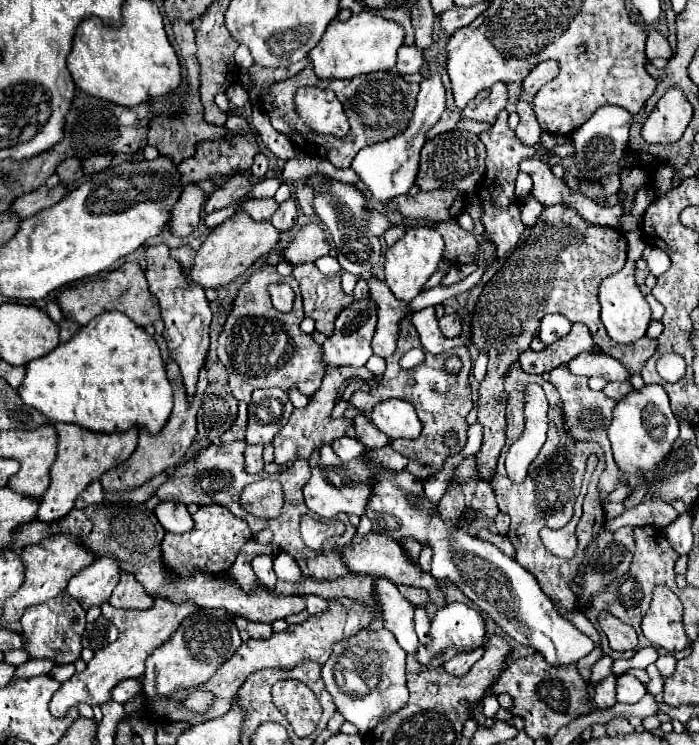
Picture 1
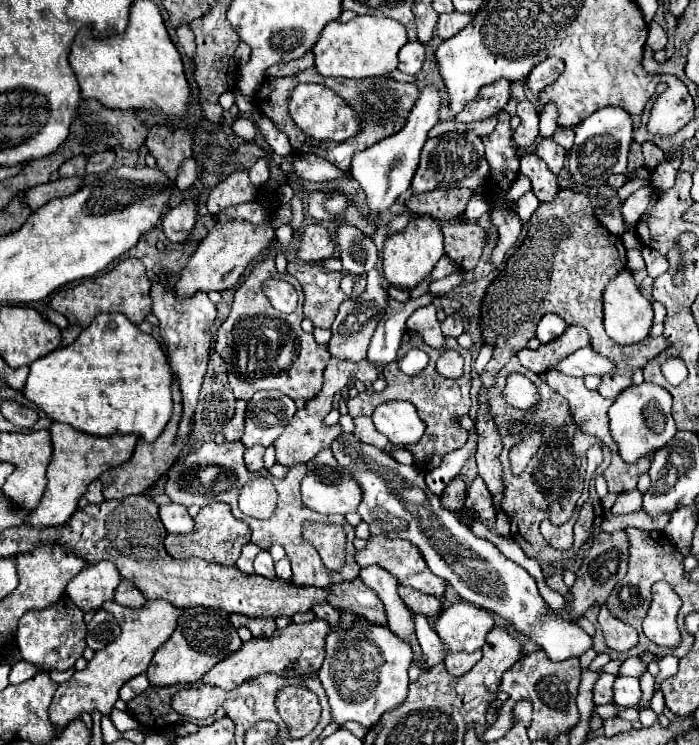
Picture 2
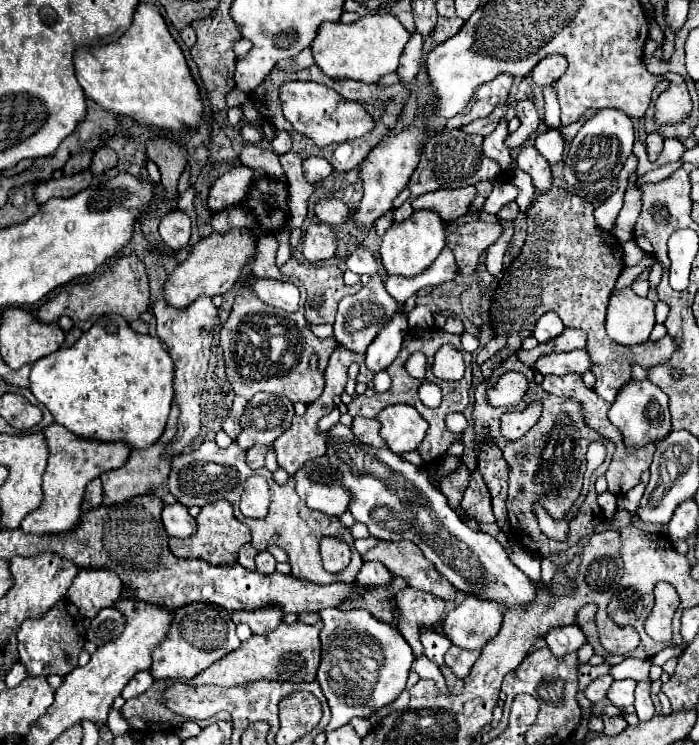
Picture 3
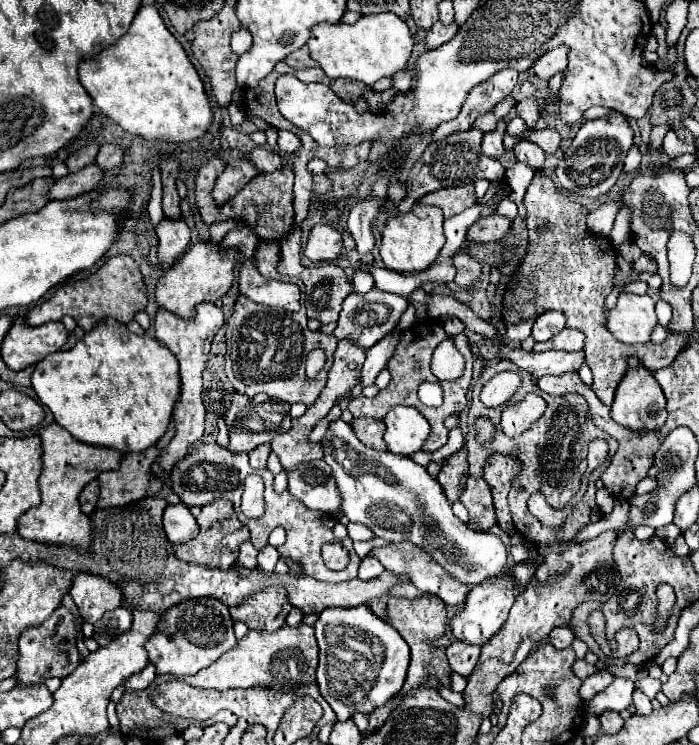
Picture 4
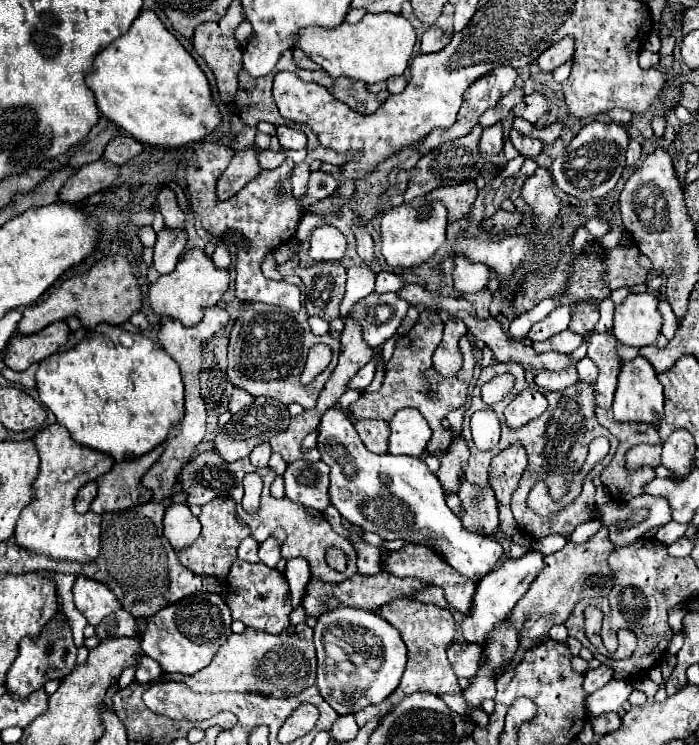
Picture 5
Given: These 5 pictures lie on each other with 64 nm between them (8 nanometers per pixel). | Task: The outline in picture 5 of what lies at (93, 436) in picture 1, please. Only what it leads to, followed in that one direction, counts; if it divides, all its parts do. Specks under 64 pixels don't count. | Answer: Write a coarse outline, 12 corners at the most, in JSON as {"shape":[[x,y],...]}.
{"shape":[[60,424],[36,432],[40,474],[16,544],[96,560],[102,518],[78,514],[80,486],[114,460]]}

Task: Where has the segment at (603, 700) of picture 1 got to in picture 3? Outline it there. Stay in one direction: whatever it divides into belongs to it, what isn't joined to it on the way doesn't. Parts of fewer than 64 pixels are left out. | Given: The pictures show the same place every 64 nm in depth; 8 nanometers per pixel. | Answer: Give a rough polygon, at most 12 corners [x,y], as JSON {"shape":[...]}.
{"shape":[[610,674],[592,680],[584,688],[590,702],[606,698],[612,680]]}

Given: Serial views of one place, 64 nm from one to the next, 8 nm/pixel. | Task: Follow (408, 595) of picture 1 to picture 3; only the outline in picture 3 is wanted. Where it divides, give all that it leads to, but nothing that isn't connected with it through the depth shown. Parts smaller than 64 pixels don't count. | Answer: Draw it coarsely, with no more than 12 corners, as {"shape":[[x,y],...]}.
{"shape":[[414,588],[394,596],[398,630],[424,656],[420,628],[434,630],[446,602]]}

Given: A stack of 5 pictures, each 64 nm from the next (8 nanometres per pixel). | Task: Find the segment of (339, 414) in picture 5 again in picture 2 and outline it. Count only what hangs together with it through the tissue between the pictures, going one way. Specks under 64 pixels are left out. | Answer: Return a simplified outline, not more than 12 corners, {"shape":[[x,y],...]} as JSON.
{"shape":[[346,432],[330,450],[372,536],[410,540],[466,602],[550,660],[592,638],[442,508],[424,472]]}

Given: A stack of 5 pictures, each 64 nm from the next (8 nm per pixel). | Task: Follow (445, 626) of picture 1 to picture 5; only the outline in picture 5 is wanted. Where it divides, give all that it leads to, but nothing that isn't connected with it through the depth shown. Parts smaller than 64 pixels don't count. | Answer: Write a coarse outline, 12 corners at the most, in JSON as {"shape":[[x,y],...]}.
{"shape":[[542,552],[506,558],[478,582],[460,624],[482,644],[542,572]]}

